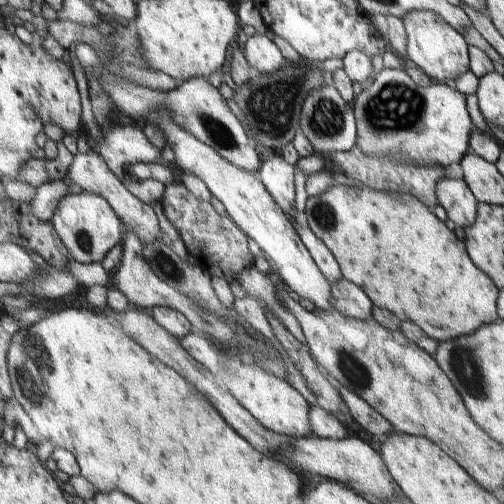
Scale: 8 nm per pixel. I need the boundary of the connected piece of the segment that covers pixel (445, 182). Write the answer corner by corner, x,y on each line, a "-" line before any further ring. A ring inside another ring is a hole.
441,177
436,182
435,191
437,204
443,208
446,218
452,226
459,226
459,228
465,229
473,224
473,221
476,220
478,202
463,179

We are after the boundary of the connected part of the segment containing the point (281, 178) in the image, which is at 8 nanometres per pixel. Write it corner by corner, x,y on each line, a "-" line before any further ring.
276,153
260,166
258,175
285,214
295,215
295,168
287,157

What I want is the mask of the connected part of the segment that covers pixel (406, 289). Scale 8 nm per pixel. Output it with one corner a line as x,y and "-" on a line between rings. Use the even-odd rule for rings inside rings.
354,182
349,186
335,184
325,194
307,198
303,218
333,252
343,277
363,287
379,308
388,310
399,321
416,324
437,343
475,333
480,326
499,319
496,311
498,290
492,278
469,260
466,246
447,230
447,224
437,220
413,196
382,191
-
407,244
413,246
413,256
407,252

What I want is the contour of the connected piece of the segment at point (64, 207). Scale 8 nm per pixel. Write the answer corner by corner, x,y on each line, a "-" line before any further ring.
83,191
81,194
67,194
57,208
59,210
55,210
55,216
51,220
63,244
78,262
102,263
109,252
124,240
126,229
124,222
111,203
101,195
89,191

